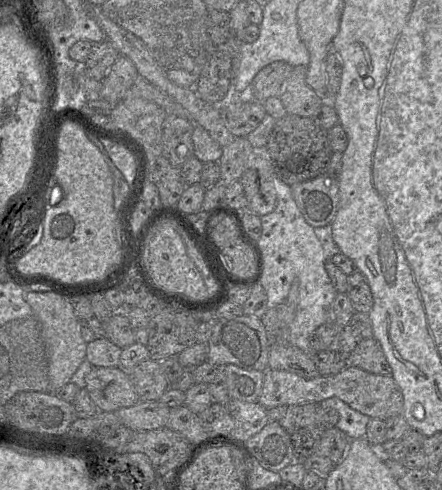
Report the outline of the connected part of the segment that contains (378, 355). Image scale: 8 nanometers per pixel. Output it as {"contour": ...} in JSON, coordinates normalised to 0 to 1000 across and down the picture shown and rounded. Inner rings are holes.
{"contour":[[[819,690],[785,727],[790,745],[855,765],[885,765],[885,749],[855,700],[844,690]]]}

